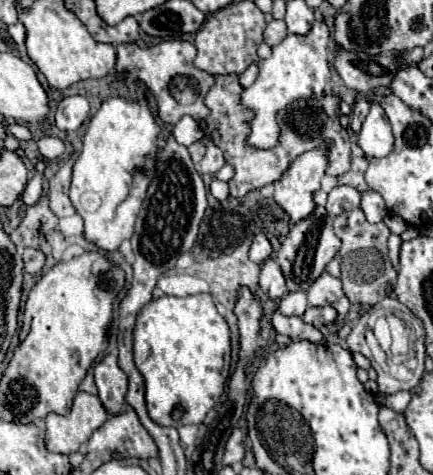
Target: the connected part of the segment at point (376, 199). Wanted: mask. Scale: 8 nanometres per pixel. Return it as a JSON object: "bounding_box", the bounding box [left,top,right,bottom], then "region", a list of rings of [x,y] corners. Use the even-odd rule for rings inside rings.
{"bounding_box":[362,190,388,224],"region":[[[366,190],[362,194],[362,210],[366,214],[366,220],[372,222],[372,224],[382,222],[382,218],[388,214],[382,196],[378,192],[374,192],[374,190]]]}

